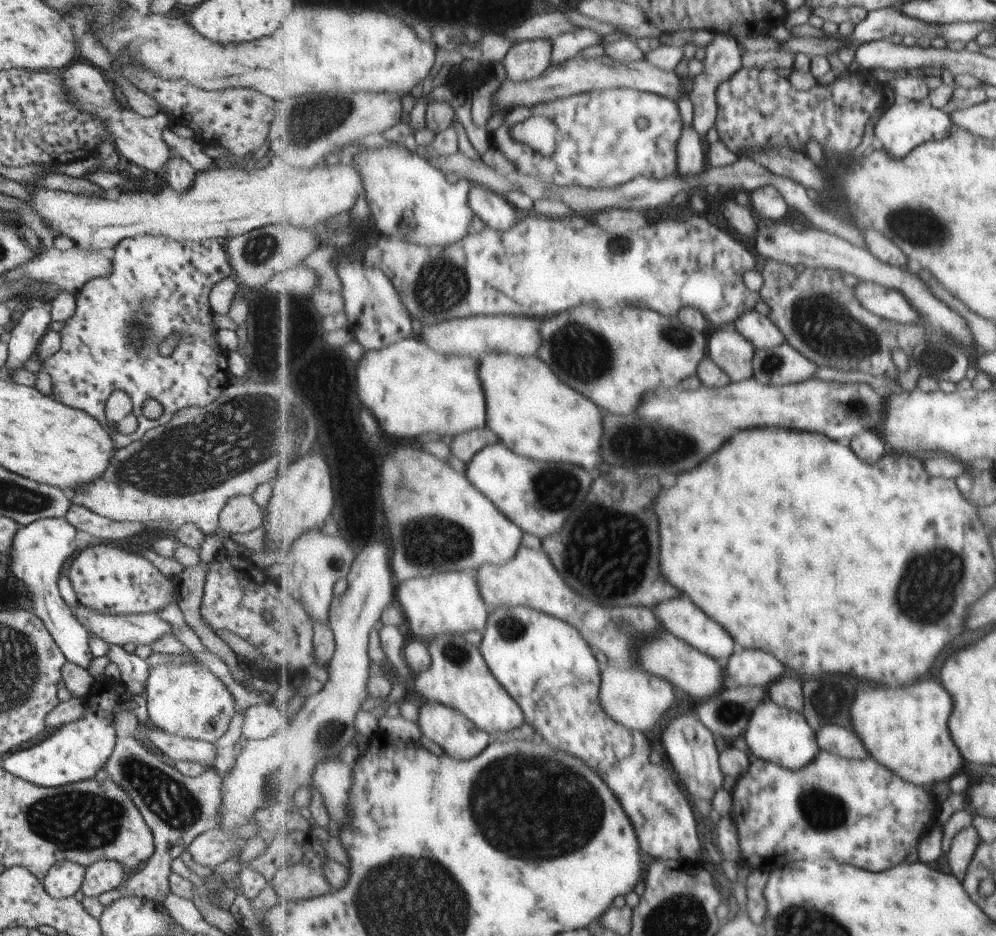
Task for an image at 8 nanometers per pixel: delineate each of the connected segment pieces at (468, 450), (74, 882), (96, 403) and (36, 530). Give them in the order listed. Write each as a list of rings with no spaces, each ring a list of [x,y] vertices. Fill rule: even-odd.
[[[489,428],[471,429],[453,436],[449,449],[451,455],[461,462],[461,466],[466,466],[482,448],[499,442],[500,438]]]
[[[70,860],[53,864],[42,878],[42,887],[53,898],[73,897],[85,876],[86,868]]]
[[[141,234],[120,240],[108,254],[111,272],[88,280],[76,290],[73,314],[63,322],[65,326],[59,334],[59,350],[46,358],[41,366],[51,380],[51,399],[72,409],[83,410],[94,418],[110,436],[115,450],[139,439],[155,425],[165,424],[176,410],[188,406],[202,407],[215,400],[222,388],[228,385],[230,373],[225,361],[227,352],[217,343],[217,327],[211,318],[207,324],[207,308],[211,308],[208,294],[205,294],[203,288],[201,296],[197,298],[193,288],[171,286],[169,294],[163,294],[163,300],[159,302],[159,280],[217,280],[218,283],[232,272],[226,254],[224,243],[215,239],[187,243],[161,235]],[[175,334],[179,340],[171,353],[160,356],[157,348],[161,341]],[[113,390],[125,392],[132,404],[137,427],[130,434],[122,435],[112,431],[110,424],[105,422],[103,408]],[[149,398],[156,400],[162,408],[162,414],[156,419],[147,419],[141,415],[141,404]]]
[[[66,517],[39,519],[19,527],[8,544],[8,562],[13,576],[19,578],[28,590],[32,613],[41,620],[63,656],[70,663],[87,671],[87,664],[92,656],[87,647],[88,632],[73,618],[68,606],[59,597],[56,583],[63,562],[76,552],[76,531],[76,525],[70,525]]]

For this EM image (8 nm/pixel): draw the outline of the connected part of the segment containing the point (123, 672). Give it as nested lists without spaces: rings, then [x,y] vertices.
[[[107,645],[108,660],[117,666],[120,682],[132,693],[143,693],[148,675],[145,661],[135,653],[127,653],[122,646]]]

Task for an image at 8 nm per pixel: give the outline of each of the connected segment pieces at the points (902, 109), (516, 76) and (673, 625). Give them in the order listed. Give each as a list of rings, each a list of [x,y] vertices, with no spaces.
[[[927,99],[921,101],[890,103],[875,124],[875,143],[885,146],[893,156],[907,156],[914,148],[933,139],[942,139],[949,134],[949,122],[944,110],[933,106]]]
[[[540,38],[517,43],[509,49],[504,62],[508,78],[517,82],[531,80],[551,66],[554,43]]]
[[[673,598],[673,600],[665,600],[655,608],[655,614],[659,618],[659,622],[663,624],[662,628],[679,636],[681,640],[690,644],[693,648],[699,649],[701,652],[713,656],[719,662],[728,662],[730,656],[735,650],[735,640],[727,634],[727,630],[723,626],[719,626],[715,620],[711,620],[699,606],[695,606],[691,600],[687,598]]]

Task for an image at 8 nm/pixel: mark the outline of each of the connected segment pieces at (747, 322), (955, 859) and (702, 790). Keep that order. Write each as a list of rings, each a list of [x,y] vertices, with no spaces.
[[[755,310],[744,312],[732,326],[756,349],[770,349],[787,343],[782,330],[769,316]]]
[[[972,826],[959,831],[955,835],[955,838],[951,840],[951,846],[949,846],[947,854],[945,854],[945,862],[947,862],[949,872],[951,872],[957,880],[963,878],[965,868],[967,868],[967,864],[969,864],[969,860],[971,860],[969,856],[973,854],[975,846],[977,846],[977,833]]]
[[[681,712],[663,730],[660,740],[669,760],[673,762],[683,786],[693,796],[691,800],[712,800],[715,792],[723,786],[726,776],[719,766],[719,752],[715,748],[715,735],[698,716],[691,712]]]

